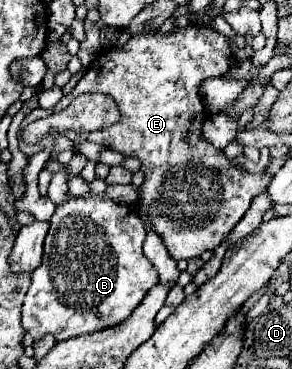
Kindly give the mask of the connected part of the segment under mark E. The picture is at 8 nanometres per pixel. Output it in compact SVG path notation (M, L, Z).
M189 25L169 33L155 31L155 33L133 35L123 47L111 47L103 51L91 63L91 67L87 69L83 79L75 85L75 89L67 93L53 109L37 107L29 111L21 127L27 127L37 119L63 111L81 93L91 91L91 93L111 95L119 105L121 121L117 125L111 125L107 129L99 129L93 133L73 133L71 141L73 143L91 141L115 151L121 151L125 155L139 157L143 163L141 169L145 171L145 181L139 187L139 203L145 205L149 213L149 221L153 223L155 231L163 237L163 243L167 245L169 255L177 261L201 257L201 253L213 251L229 235L229 231L247 213L253 197L259 195L263 189L267 189L271 183L271 177L265 173L251 175L233 167L233 163L223 155L223 151L209 145L201 135L205 113L203 113L203 101L199 97L199 85L207 77L223 77L231 63L233 63L233 55L231 55L229 39L211 27Z

